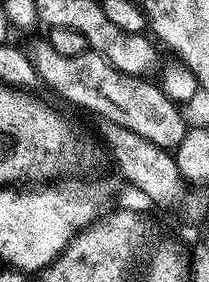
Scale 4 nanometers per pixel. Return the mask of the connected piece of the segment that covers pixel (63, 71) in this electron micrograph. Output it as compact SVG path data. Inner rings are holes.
M40 37L36 48L30 51L37 80L45 83L54 94L84 111L101 115L108 123L117 123L130 133L138 133L155 147L175 149L187 133L189 124L176 112L177 104L163 94L155 82L136 75L127 75L106 62L94 51L84 51L78 57L65 57ZM152 82L152 83L148 83Z

